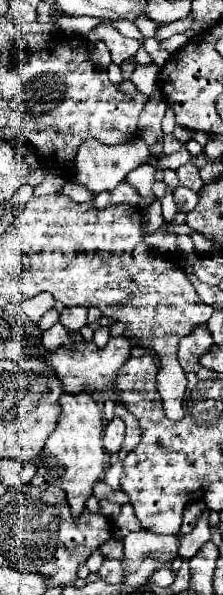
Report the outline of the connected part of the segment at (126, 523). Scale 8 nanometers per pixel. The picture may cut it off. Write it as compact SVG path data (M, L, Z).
M123 505L121 507L121 513L115 521L116 528L120 530L122 536L125 536L128 532L137 532L139 527L139 519L135 519L135 513L133 513L133 507L131 505Z

